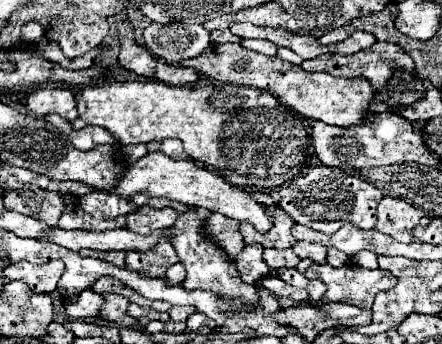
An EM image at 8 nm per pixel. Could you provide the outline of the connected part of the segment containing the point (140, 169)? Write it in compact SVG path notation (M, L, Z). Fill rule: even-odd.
M162 152L146 154L142 160L128 164L126 174L118 184L118 190L112 190L112 192L118 196L124 196L124 198L130 198L136 192L148 192L150 196L156 196L156 198L164 196L164 198L170 198L170 200L176 200L176 202L182 202L188 206L226 214L228 218L236 218L240 222L248 220L262 234L266 234L274 224L272 216L250 192L228 184L220 174L198 166L194 160L174 160Z

